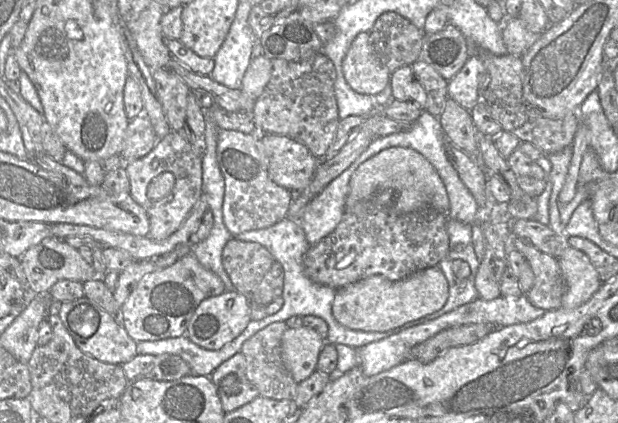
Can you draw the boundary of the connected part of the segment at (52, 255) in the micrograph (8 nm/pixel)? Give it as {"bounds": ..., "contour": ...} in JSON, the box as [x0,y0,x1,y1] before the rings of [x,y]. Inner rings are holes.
{"bounds":[20,237,100,294],"contour":[[[48,237],[39,244],[31,246],[21,255],[20,262],[25,273],[27,287],[36,294],[47,294],[49,289],[60,280],[84,283],[88,280],[100,279],[92,265],[81,257],[77,249],[55,237]]]}

